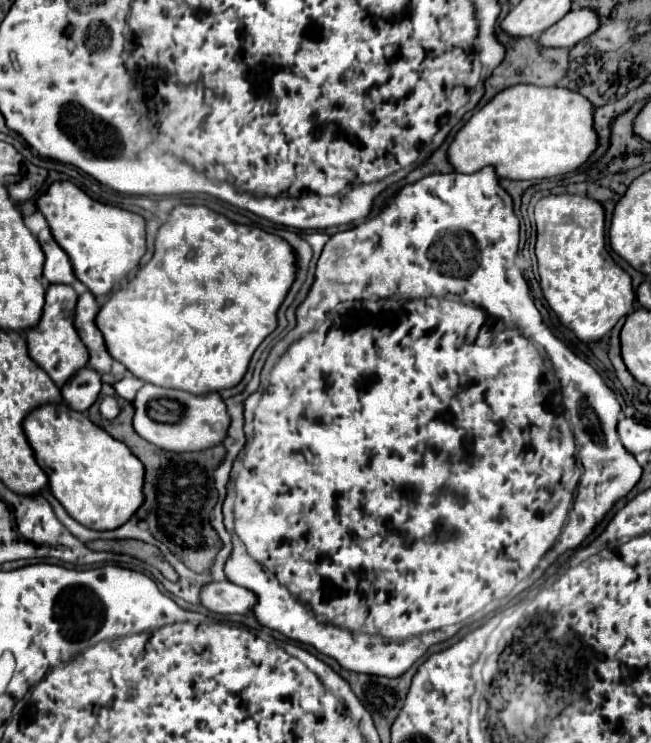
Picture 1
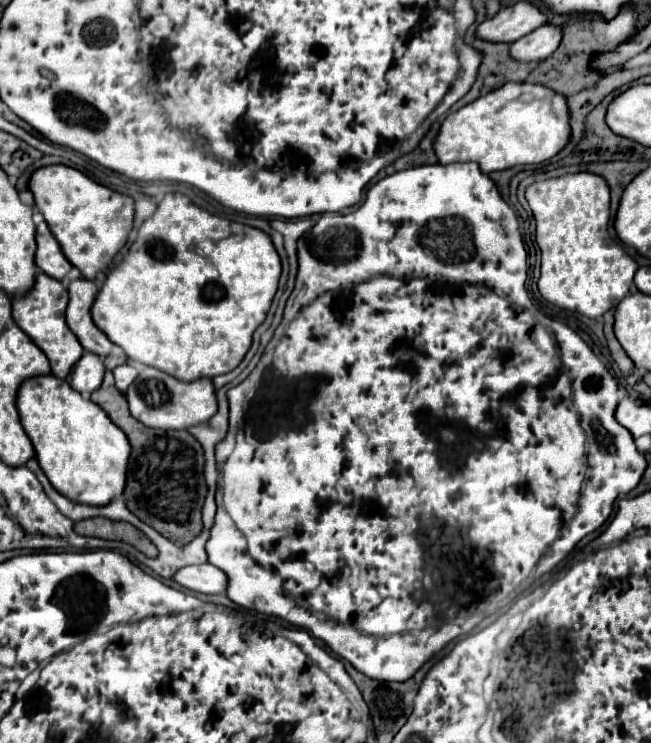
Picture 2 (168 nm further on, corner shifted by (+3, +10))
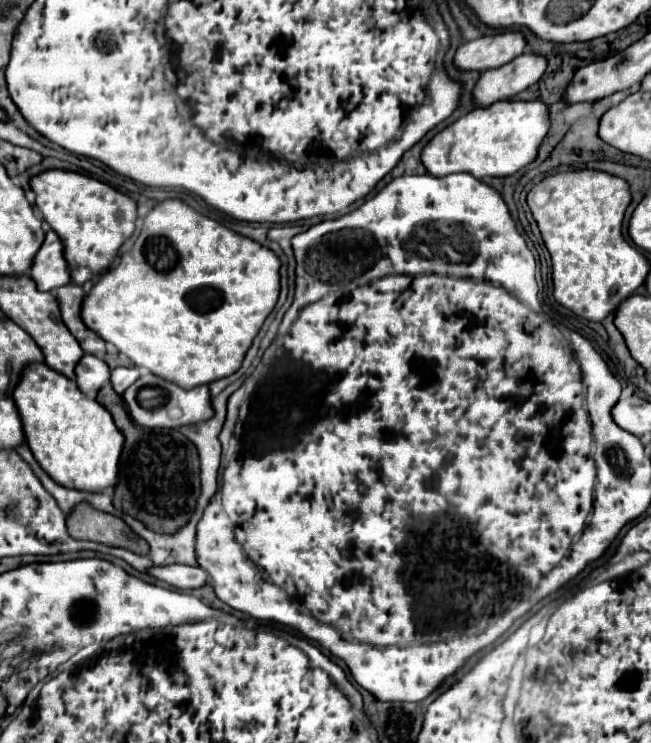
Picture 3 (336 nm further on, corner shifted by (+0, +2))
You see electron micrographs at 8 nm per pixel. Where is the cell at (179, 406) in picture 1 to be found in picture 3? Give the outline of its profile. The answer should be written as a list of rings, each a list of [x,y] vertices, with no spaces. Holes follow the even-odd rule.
[[[144,374],[124,392],[124,400],[128,404],[128,412],[140,426],[146,428],[180,428],[186,424],[198,424],[210,420],[214,416],[214,408],[210,404],[208,386],[196,386],[192,390],[184,390],[174,382],[168,382],[156,374]]]

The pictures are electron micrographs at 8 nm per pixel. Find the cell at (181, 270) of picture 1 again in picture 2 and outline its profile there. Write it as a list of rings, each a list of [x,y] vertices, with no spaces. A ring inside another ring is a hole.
[[[171,192],[159,202],[155,214],[141,224],[137,240],[129,246],[129,252],[123,256],[121,264],[115,266],[107,274],[107,280],[103,282],[95,302],[91,306],[91,316],[93,316],[95,326],[101,332],[105,332],[113,344],[121,346],[129,358],[133,358],[145,366],[155,366],[159,370],[167,370],[167,374],[171,374],[179,380],[185,380],[185,382],[195,380],[195,378],[203,378],[203,376],[213,378],[213,376],[227,374],[233,368],[237,368],[239,362],[243,360],[243,356],[247,354],[247,350],[251,348],[251,336],[257,330],[257,326],[263,324],[263,320],[267,316],[271,300],[277,292],[279,276],[281,276],[281,260],[279,260],[279,254],[277,254],[271,238],[265,232],[255,230],[255,228],[247,228],[247,226],[237,224],[237,222],[229,222],[229,220],[219,218],[219,216],[211,216],[207,210],[195,206],[187,196],[183,196],[179,192]]]

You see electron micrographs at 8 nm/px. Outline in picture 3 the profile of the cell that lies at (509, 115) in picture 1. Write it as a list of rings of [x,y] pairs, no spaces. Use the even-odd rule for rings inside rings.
[[[498,100],[490,106],[468,112],[466,116],[458,118],[456,122],[446,126],[442,132],[438,132],[422,150],[422,162],[428,170],[428,174],[432,174],[432,176],[446,176],[446,174],[454,174],[454,172],[470,172],[478,180],[482,180],[486,176],[512,176],[514,172],[518,172],[520,168],[524,168],[536,160],[540,144],[550,132],[550,124],[552,122],[550,122],[548,104],[544,104],[540,100],[530,100],[530,102]]]

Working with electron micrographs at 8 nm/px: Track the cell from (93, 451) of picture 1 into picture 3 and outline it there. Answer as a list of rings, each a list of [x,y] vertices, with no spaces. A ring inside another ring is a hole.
[[[46,364],[26,366],[12,398],[22,418],[26,444],[56,484],[92,494],[114,488],[118,480],[118,458],[122,454],[122,432],[114,426],[104,406],[86,398],[76,382]]]

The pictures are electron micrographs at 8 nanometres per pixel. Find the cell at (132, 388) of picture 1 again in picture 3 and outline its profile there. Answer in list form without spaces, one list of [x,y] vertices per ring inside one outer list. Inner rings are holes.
[[[116,368],[112,370],[112,386],[118,394],[124,394],[126,388],[130,388],[138,380],[138,368]]]

